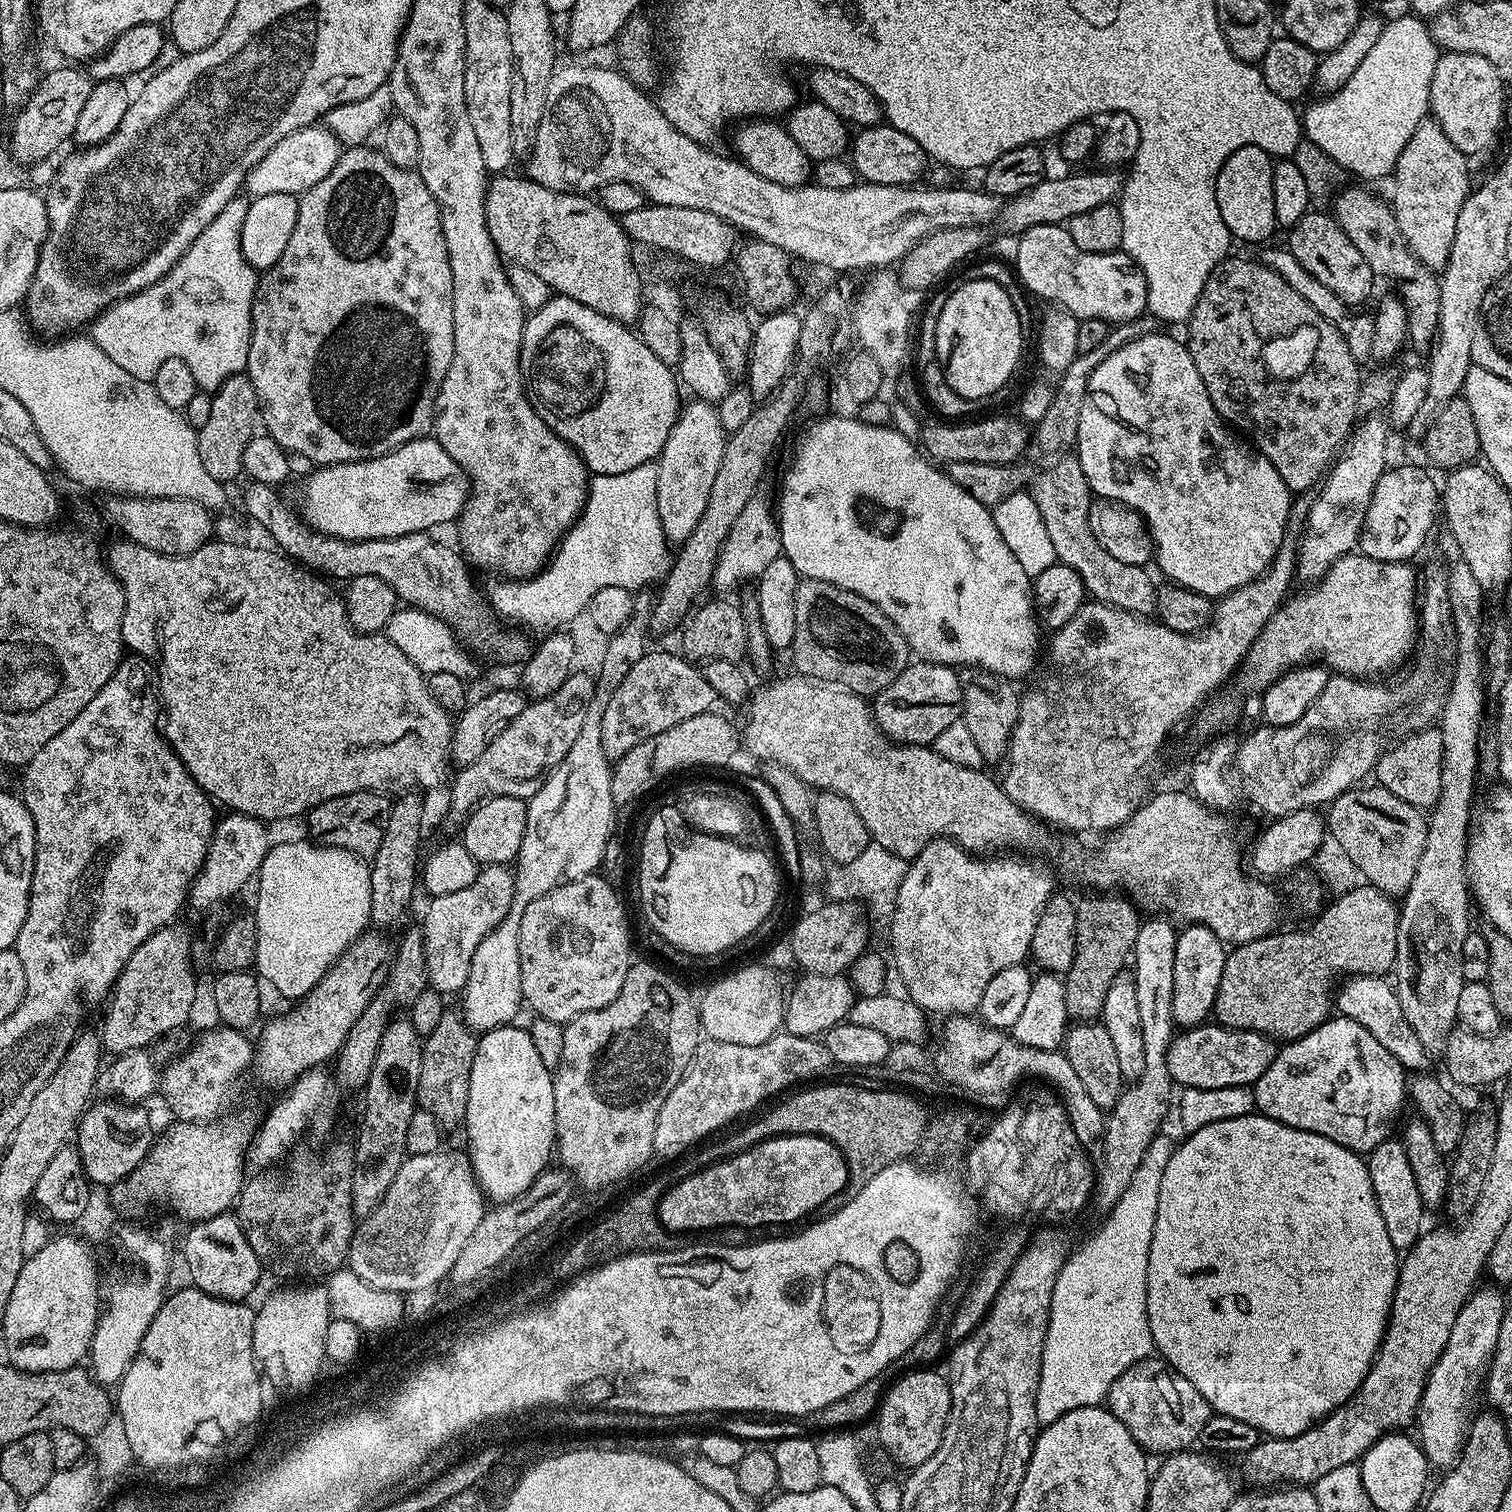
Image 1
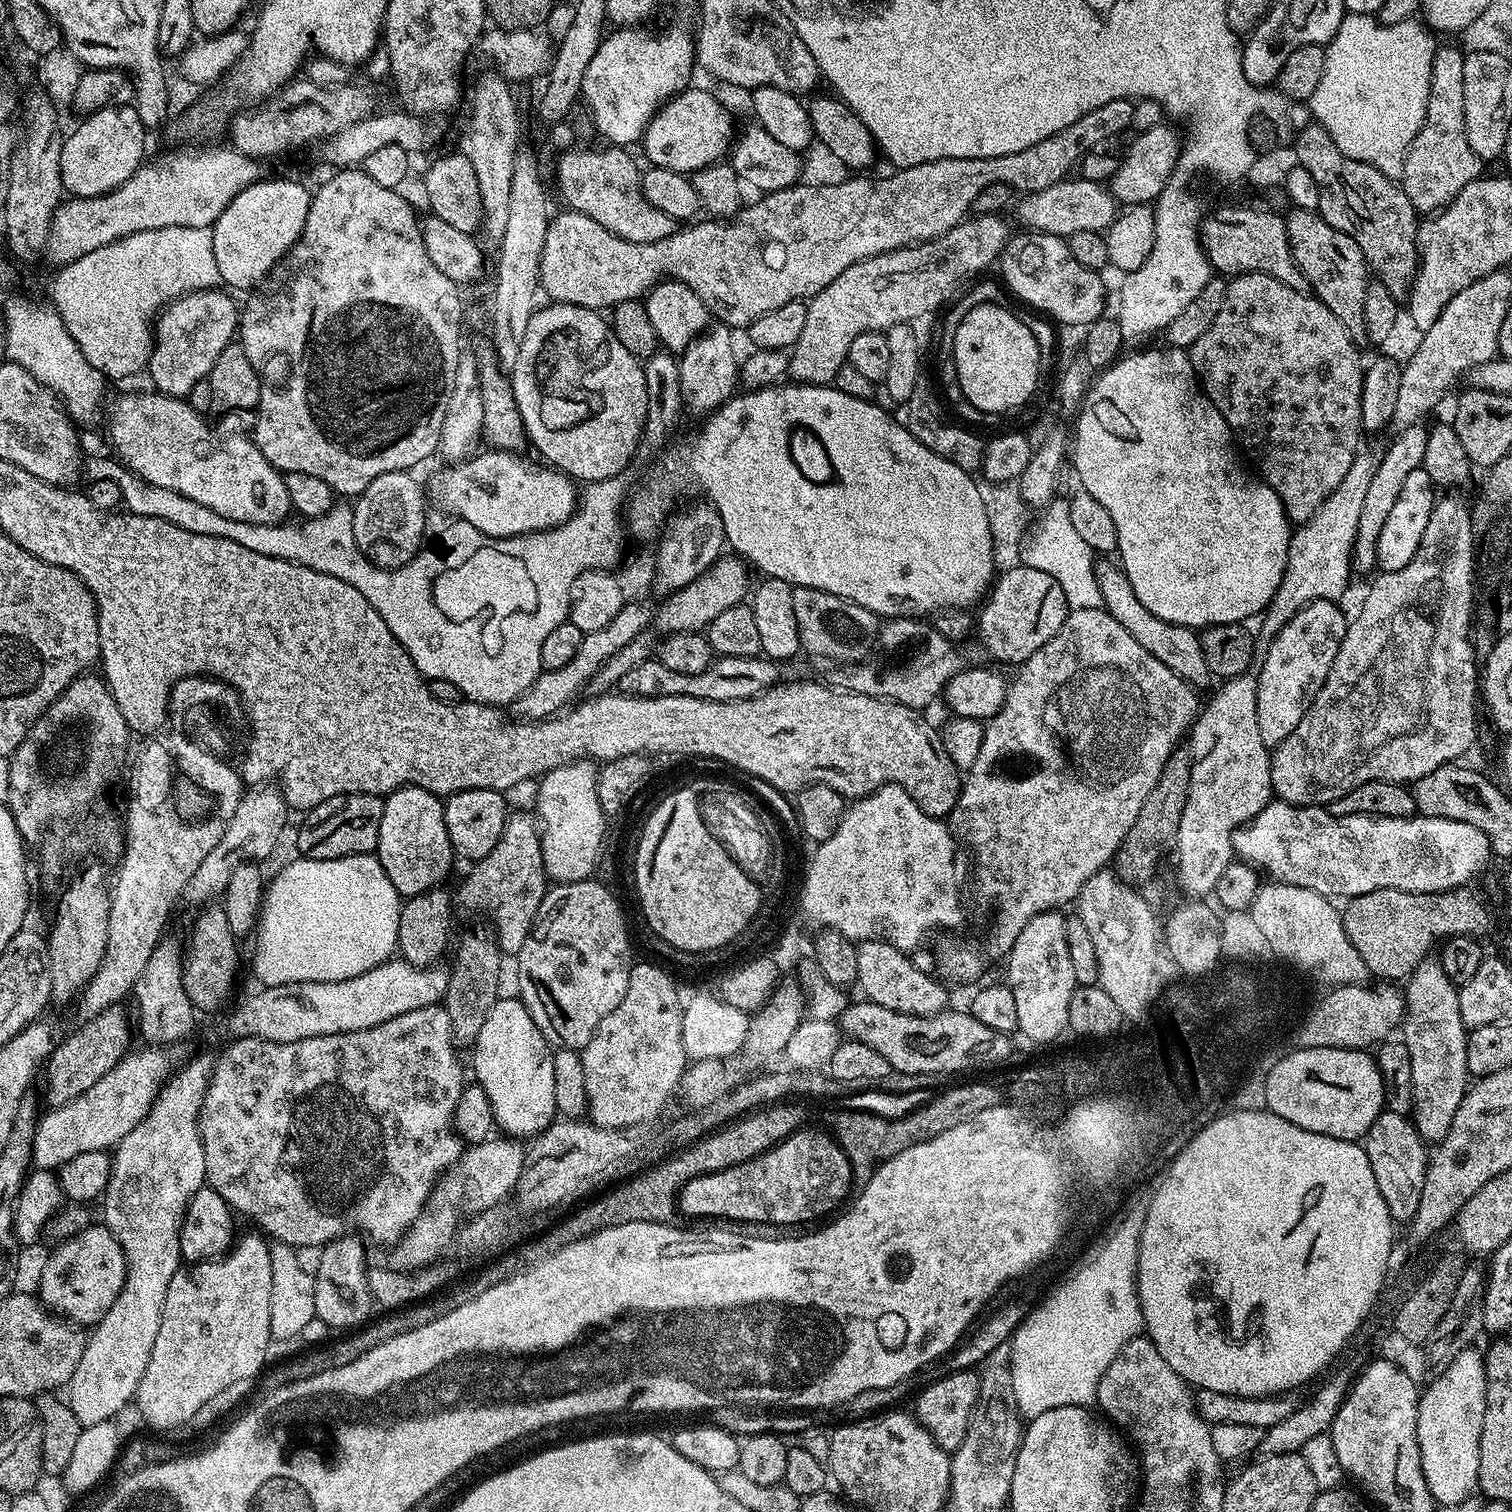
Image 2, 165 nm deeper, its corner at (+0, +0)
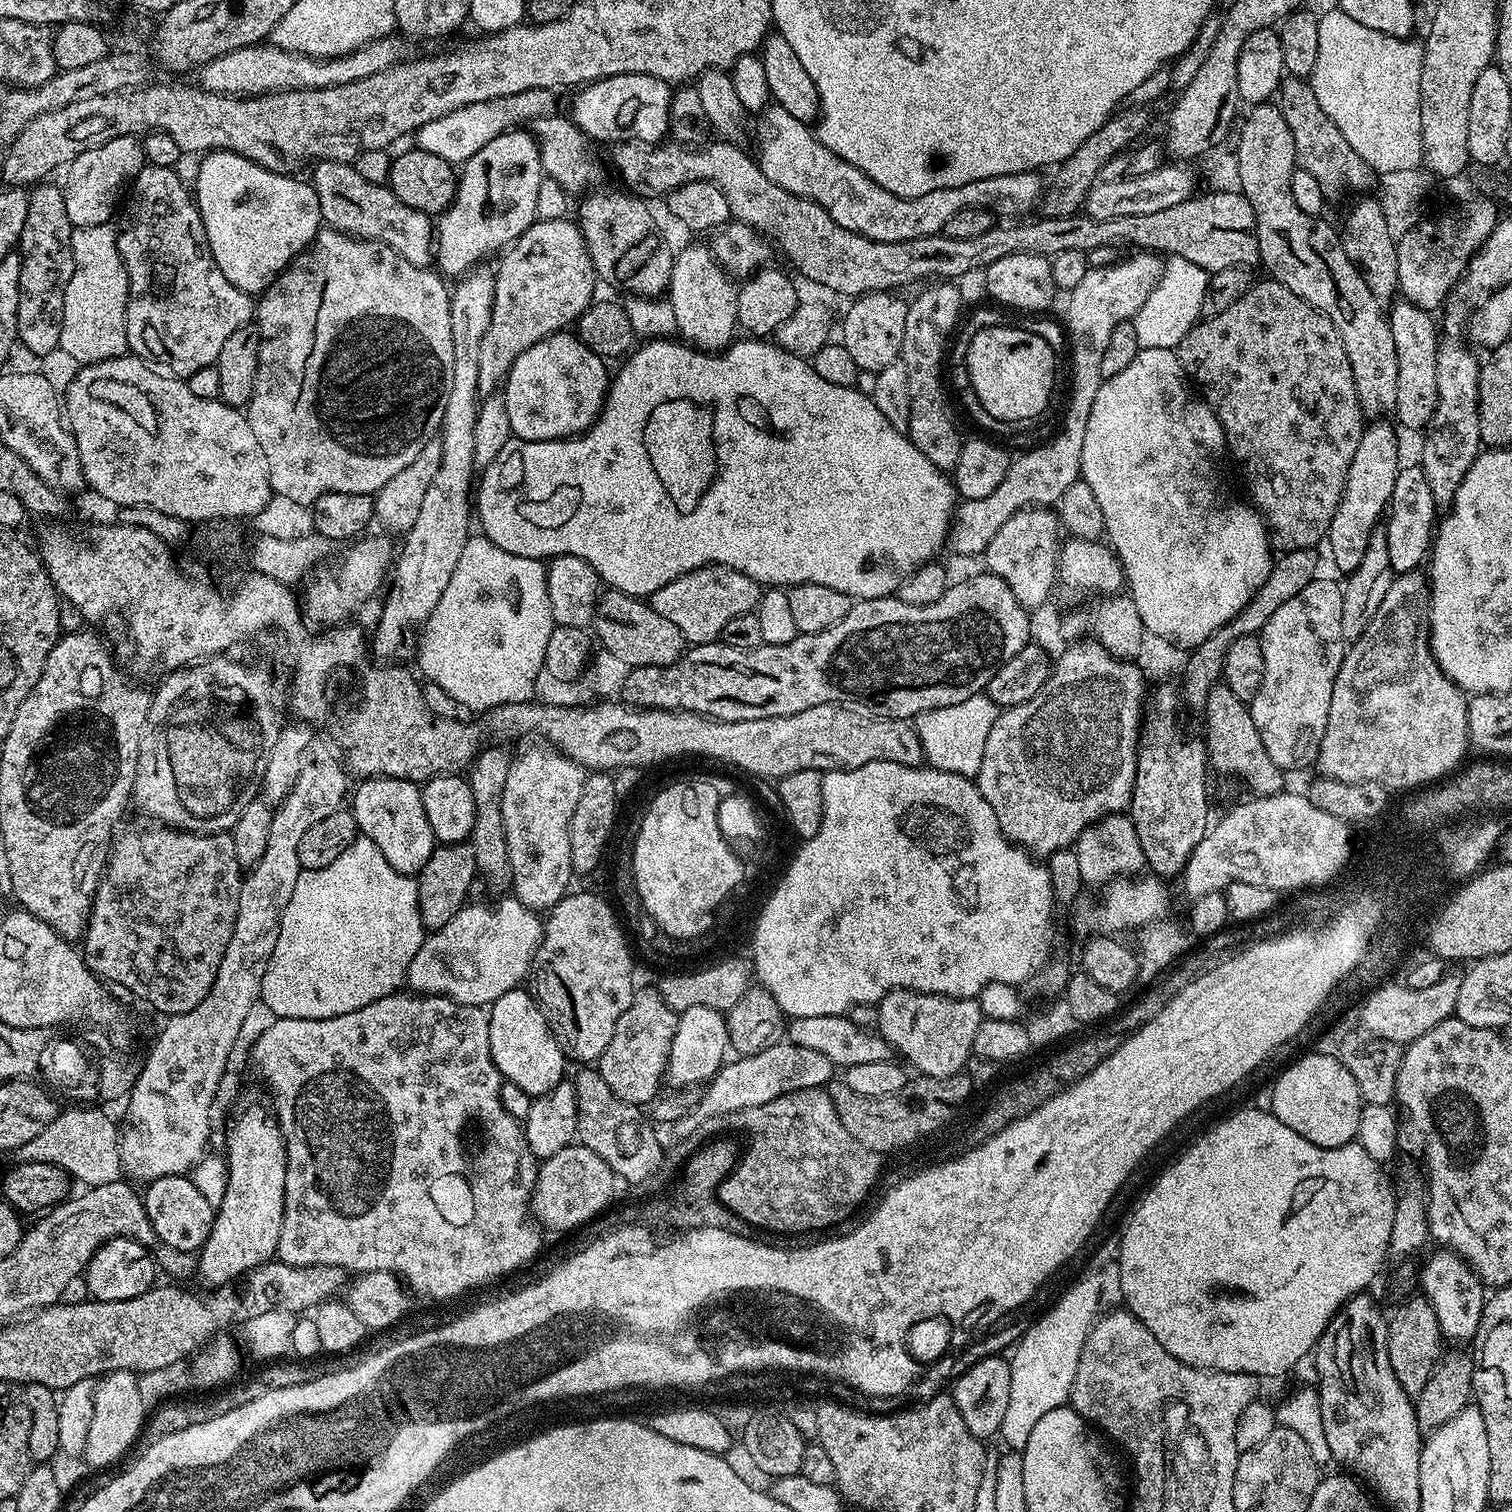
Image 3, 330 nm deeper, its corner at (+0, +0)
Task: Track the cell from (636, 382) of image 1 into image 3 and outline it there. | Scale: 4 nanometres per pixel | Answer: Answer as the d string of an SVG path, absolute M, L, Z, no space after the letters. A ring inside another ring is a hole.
M561 330L555 332L553 336L542 338L542 342L534 342L534 346L530 346L520 355L514 362L514 366L508 371L508 379L503 381L502 395L506 402L506 414L510 414L510 426L512 427L512 435L518 440L566 440L574 436L580 435L581 432L588 431L592 427L593 422L600 417L600 411L604 408L604 400L608 397L608 385L610 383L610 368L606 365L605 357L599 356L594 350L587 348L580 341L579 335L573 334L571 331Z

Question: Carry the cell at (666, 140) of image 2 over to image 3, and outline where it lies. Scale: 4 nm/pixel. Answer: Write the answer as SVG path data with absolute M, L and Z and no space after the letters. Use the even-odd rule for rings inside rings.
M623 72L607 76L604 80L593 80L577 92L580 93L572 100L570 119L582 129L589 141L601 140L608 145L613 142L639 142L645 146L656 146L669 135L669 108L674 88L667 80L650 74Z

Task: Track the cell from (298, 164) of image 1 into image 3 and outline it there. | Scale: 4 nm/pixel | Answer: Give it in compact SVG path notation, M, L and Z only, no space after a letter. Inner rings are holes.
M531 88L522 90L522 94L510 94L486 102L467 104L442 118L434 118L434 122L426 122L426 126L416 129L415 147L430 154L438 154L438 158L446 158L446 162L450 165L463 166L478 150L482 150L488 142L494 141L494 138L498 138L504 132L510 132L517 126L527 125L543 116L553 115L557 111L556 104L548 100L548 96L550 96L549 89Z

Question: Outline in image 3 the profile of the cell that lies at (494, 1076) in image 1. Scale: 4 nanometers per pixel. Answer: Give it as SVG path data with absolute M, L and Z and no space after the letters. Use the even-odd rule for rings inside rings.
M523 987L510 990L502 994L490 1006L488 1021L490 1022L490 1054L494 1058L494 1066L499 1070L501 1077L507 1083L518 1086L527 1096L545 1096L547 1092L552 1092L554 1086L558 1086L564 1079L564 1064L566 1057L560 1044L554 1038L550 1026L546 1022L544 1012L531 991L524 992Z

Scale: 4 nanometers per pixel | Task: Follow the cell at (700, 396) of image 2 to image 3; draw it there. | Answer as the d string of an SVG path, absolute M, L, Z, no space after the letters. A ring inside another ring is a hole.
M688 246L681 253L679 251L673 259L668 291L677 333L694 348L701 350L727 348L733 343L737 335L735 332L738 332L737 291L735 283L713 258L709 247Z

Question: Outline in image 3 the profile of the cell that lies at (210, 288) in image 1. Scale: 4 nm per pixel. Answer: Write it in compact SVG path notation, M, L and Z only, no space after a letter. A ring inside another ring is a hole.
M111 223L99 224L98 226L86 226L85 228L73 227L72 230L72 253L74 254L74 274L70 274L70 282L66 286L66 298L64 299L64 313L61 322L61 338L59 351L65 352L72 360L77 360L77 365L97 364L103 360L109 360L115 356L123 356L129 351L128 339L126 338L126 306L128 305L128 275L126 266L118 254L116 245L116 228Z

